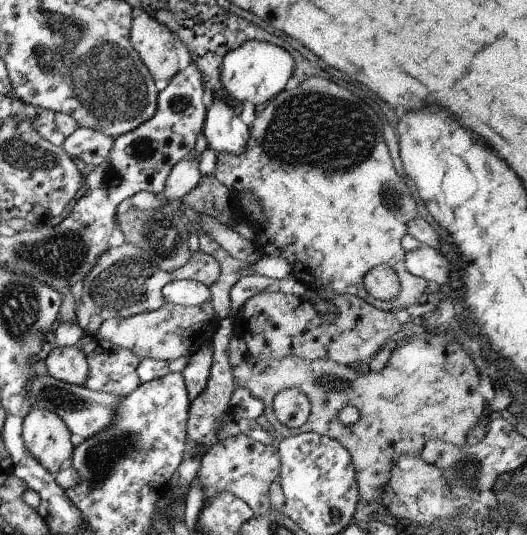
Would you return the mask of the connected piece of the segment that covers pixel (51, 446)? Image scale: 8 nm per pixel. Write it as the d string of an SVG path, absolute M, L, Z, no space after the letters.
M36 407L23 424L24 447L45 470L55 475L73 451L69 431L59 415Z

